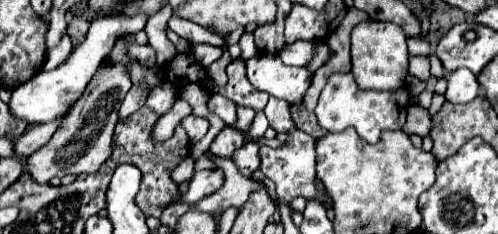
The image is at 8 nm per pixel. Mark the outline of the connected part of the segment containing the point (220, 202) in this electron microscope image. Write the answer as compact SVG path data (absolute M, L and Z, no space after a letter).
M210 151L204 153L218 168L224 170L226 174L226 180L224 180L224 186L220 190L216 190L212 196L204 196L204 200L198 200L196 204L192 204L190 208L196 208L200 212L208 212L212 216L218 216L222 214L226 208L230 206L236 206L236 208L242 208L244 202L248 200L250 192L254 192L258 188L258 184L252 180L252 178L244 178L240 172L236 172L236 164L228 158L218 158L218 156L212 156Z

